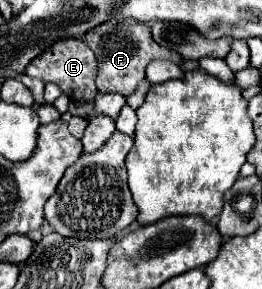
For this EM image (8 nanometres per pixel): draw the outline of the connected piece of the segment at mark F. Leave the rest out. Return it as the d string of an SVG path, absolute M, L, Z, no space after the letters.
M108 18L104 24L88 30L84 40L98 58L96 86L98 86L98 92L102 94L118 92L122 96L130 96L136 90L138 82L144 80L144 70L152 60L172 60L176 64L182 62L182 58L176 52L162 48L152 40L150 28L146 24L138 24L134 20L126 20L122 24L122 22L116 22L114 18Z

